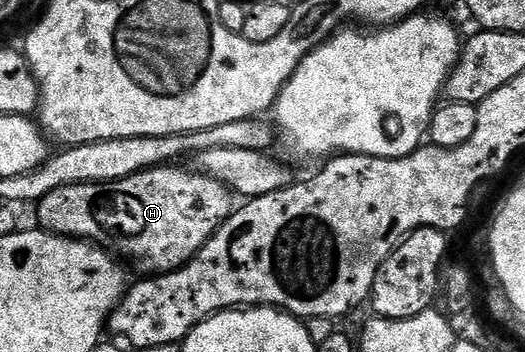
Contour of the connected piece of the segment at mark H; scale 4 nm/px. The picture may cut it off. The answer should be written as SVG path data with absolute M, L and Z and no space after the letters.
M164 165L162 167L149 167L146 171L139 171L135 175L130 175L124 179L118 179L112 183L78 183L77 185L65 185L53 189L53 193L49 193L43 199L39 200L37 210L39 210L39 223L38 226L42 230L50 231L52 235L65 235L68 237L78 237L88 241L94 241L112 252L118 253L120 256L128 255L131 259L136 259L139 263L144 263L148 267L148 272L162 273L164 271L175 271L178 267L184 267L203 246L209 242L215 235L215 231L228 217L231 216L233 204L233 192L230 187L227 187L221 181L217 181L208 175L202 175L201 172L196 170L179 167L183 165Z

